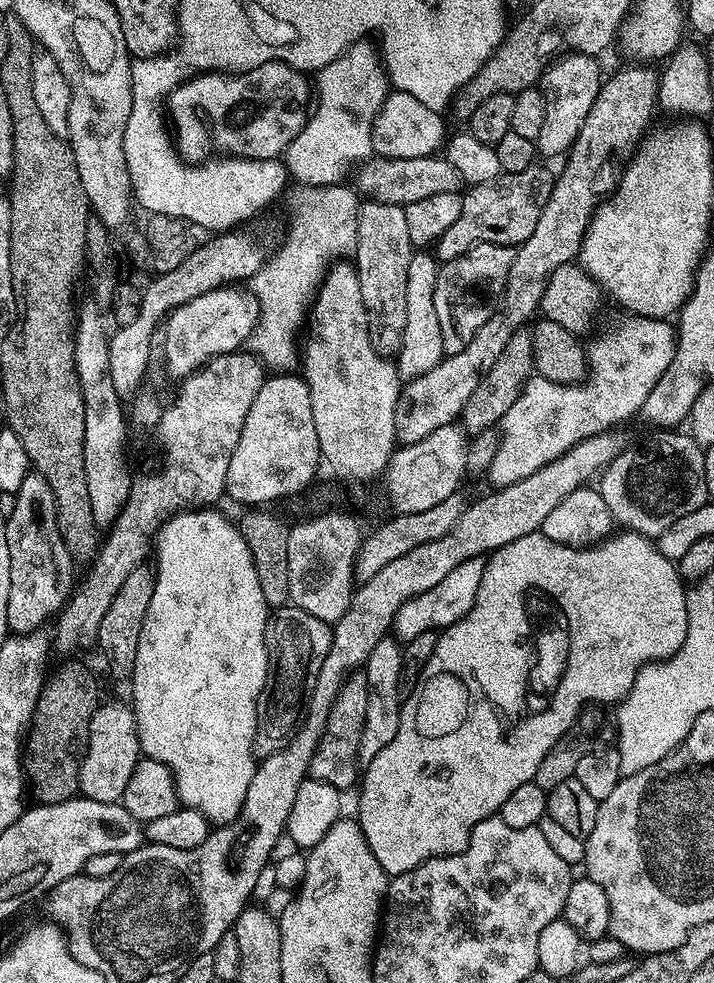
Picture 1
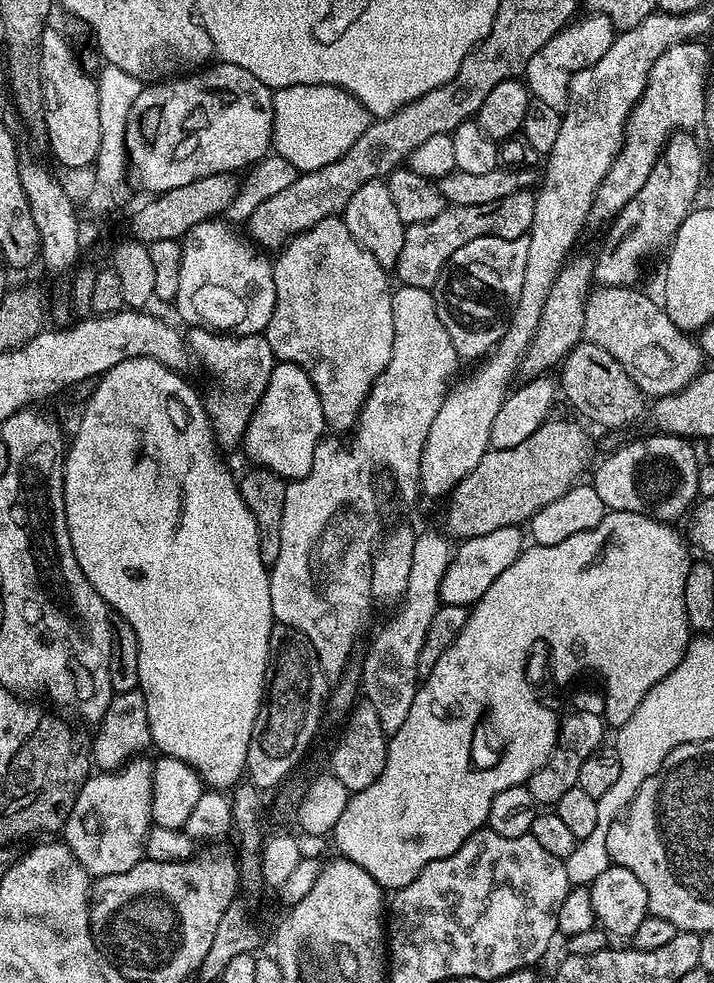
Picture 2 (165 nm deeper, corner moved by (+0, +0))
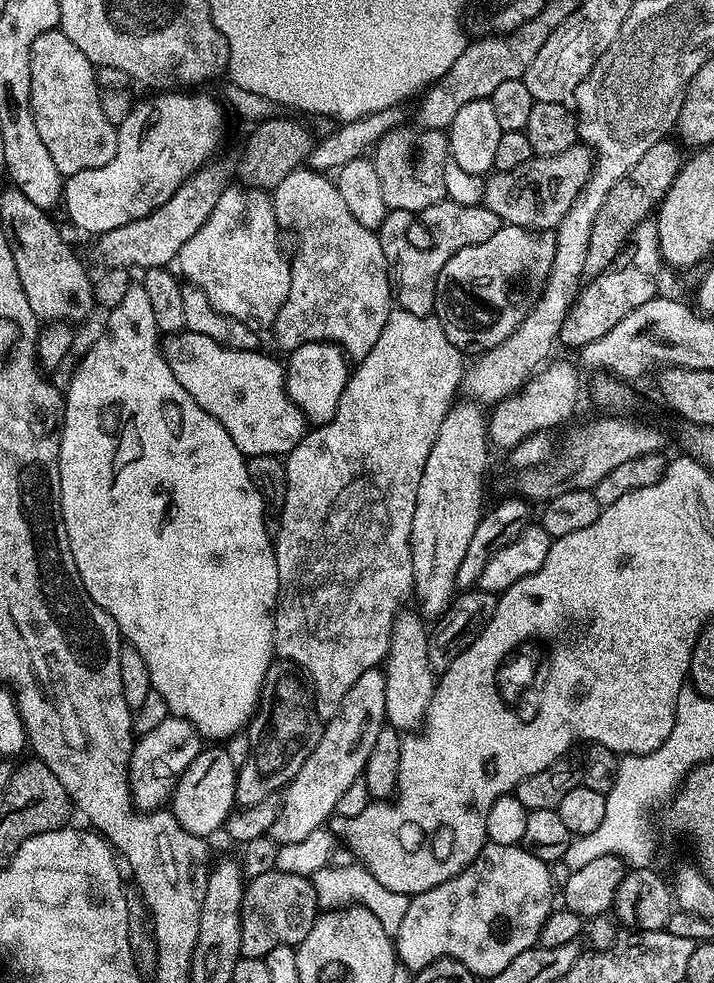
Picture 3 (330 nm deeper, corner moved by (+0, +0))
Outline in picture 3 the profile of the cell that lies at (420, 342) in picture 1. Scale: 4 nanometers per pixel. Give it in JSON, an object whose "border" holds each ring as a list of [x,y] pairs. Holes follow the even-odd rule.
{"border":[[[393,307],[374,350],[349,375],[332,421],[313,427],[284,460],[288,484],[284,509],[278,514],[280,529],[274,532],[280,598],[272,643],[277,657],[294,661],[308,673],[321,721],[332,720],[346,690],[387,657],[392,620],[404,602],[400,600],[413,595],[412,523],[418,482],[438,430],[457,399],[456,387],[466,375],[464,360],[435,315],[419,316]]]}

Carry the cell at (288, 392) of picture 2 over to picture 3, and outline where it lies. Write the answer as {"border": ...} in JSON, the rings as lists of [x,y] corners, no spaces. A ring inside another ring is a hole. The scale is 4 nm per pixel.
{"border":[[[327,342],[303,344],[287,353],[284,385],[288,397],[300,407],[300,412],[309,425],[329,424],[334,418],[338,410],[338,398],[342,398],[342,390],[350,375],[347,363],[349,361],[337,344]]]}

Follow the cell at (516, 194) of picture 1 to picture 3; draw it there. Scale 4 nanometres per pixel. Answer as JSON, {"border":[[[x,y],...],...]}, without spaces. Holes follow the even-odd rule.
{"border":[[[443,199],[440,203],[422,210],[419,214],[407,212],[406,210],[391,209],[388,216],[384,219],[382,226],[378,230],[380,245],[386,254],[388,263],[388,278],[392,282],[395,303],[402,310],[410,314],[419,316],[433,315],[436,307],[436,279],[454,254],[466,246],[478,246],[486,242],[486,238],[494,238],[498,230],[502,227],[502,222],[494,210],[485,208],[483,203],[479,204],[456,204],[450,199]]]}

